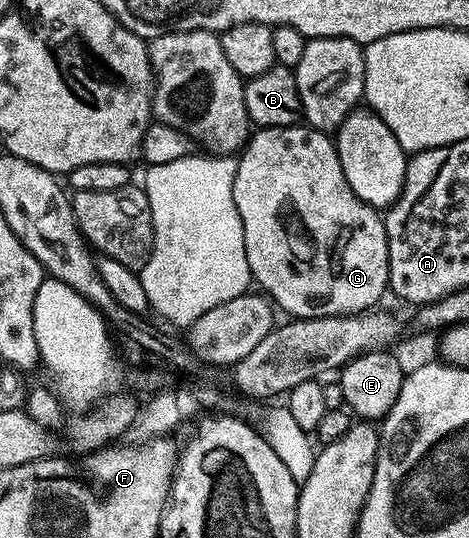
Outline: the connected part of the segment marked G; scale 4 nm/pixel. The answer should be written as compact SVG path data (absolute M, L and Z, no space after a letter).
M305 123L289 125L288 127L258 127L250 134L238 157L238 170L232 187L232 195L236 203L236 211L240 215L240 223L244 227L244 251L248 255L248 267L253 284L279 310L282 309L294 319L303 317L346 317L350 313L365 313L373 310L374 305L382 296L387 296L390 280L388 279L388 235L383 214L368 203L364 203L348 187L348 179L344 179L344 167L340 167L338 146L335 138L328 133L321 133L318 129L311 129Z

